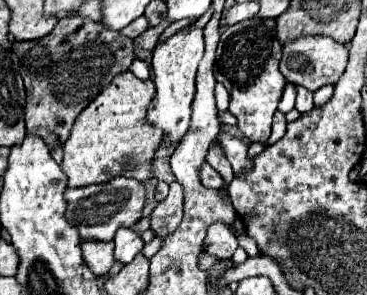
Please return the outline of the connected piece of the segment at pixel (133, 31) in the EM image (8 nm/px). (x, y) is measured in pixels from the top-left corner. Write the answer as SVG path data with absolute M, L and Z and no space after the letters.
M141 16L141 18L133 20L133 24L131 24L131 26L127 26L121 34L129 36L129 38L137 38L137 36L141 36L147 28L149 28L149 22L147 22L147 18L145 18L145 16Z

